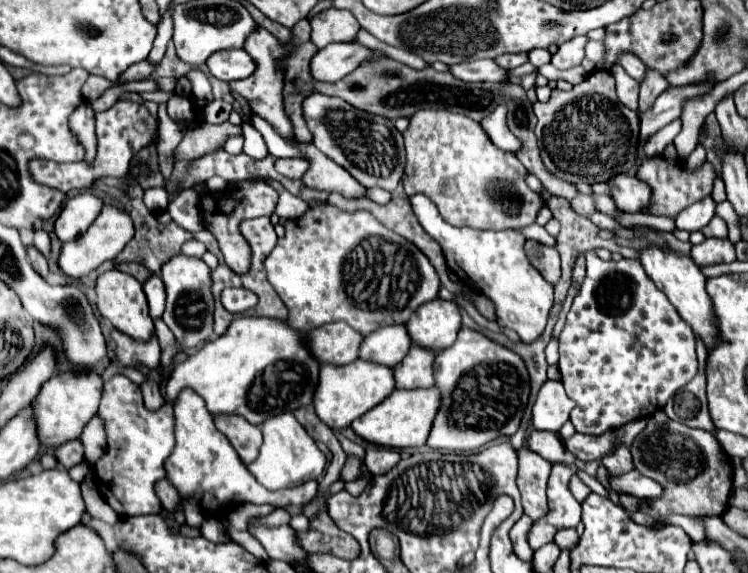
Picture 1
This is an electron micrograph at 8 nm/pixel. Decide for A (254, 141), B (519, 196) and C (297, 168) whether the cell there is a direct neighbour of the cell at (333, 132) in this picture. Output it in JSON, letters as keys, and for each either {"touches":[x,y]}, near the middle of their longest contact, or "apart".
{"A":"apart","B":{"touches":[405,155]},"C":"apart"}

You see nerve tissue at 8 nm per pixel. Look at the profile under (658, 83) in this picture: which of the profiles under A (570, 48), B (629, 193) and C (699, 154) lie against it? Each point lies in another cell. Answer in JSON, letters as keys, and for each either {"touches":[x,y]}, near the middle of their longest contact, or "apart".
{"A":"apart","B":"apart","C":"apart"}

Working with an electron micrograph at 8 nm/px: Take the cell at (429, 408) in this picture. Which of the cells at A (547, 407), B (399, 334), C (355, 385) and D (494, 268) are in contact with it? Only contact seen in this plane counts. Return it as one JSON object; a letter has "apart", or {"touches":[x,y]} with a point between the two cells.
{"A":"apart","B":"apart","C":{"touches":[372,408]},"D":"apart"}

